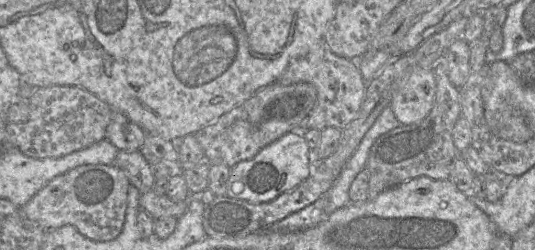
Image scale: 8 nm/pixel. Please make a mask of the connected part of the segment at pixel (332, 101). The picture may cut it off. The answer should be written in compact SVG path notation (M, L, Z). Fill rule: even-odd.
M320 46L305 56L294 60L277 80L279 84L311 83L317 91L317 101L309 116L301 123L300 132L327 127L346 128L357 116L366 91L365 80L357 63Z

